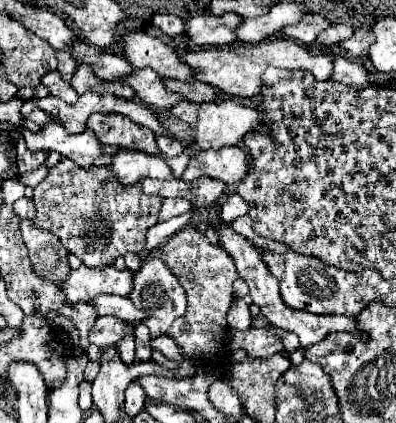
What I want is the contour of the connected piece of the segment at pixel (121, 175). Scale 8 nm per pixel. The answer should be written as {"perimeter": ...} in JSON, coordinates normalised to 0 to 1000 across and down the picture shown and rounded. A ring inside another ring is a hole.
{"perimeter":[[[316,352],[285,366],[285,385],[275,395],[280,395],[280,414],[316,437],[341,437],[361,418],[381,418],[381,423],[437,418],[432,400],[417,390],[407,371],[386,371],[346,357],[316,357]]]}

